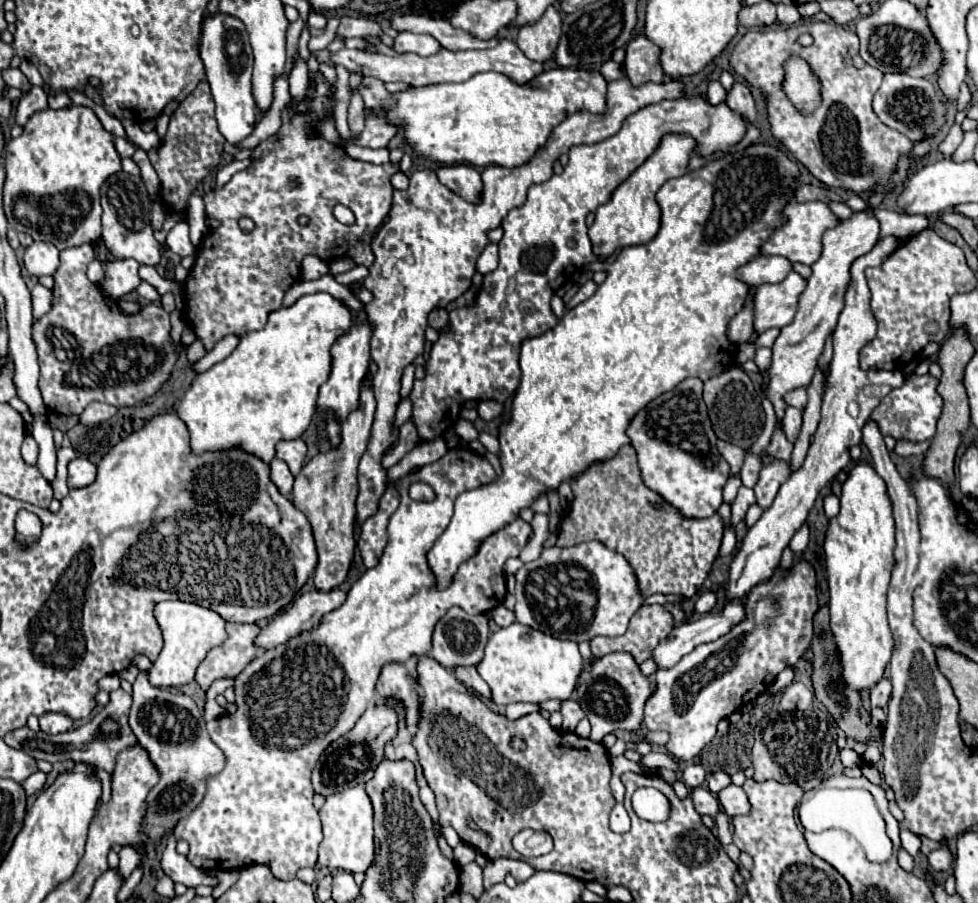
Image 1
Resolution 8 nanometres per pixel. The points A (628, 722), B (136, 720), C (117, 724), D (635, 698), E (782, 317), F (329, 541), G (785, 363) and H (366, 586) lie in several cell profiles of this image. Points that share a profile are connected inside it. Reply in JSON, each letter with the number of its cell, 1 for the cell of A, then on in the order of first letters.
{"A":1,"B":2,"C":3,"D":1,"E":4,"F":5,"G":6,"H":7}

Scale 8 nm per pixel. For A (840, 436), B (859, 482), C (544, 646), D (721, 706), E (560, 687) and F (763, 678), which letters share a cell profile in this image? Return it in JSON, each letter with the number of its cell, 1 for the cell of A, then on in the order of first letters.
{"A":1,"B":2,"C":3,"D":4,"E":3,"F":4}

